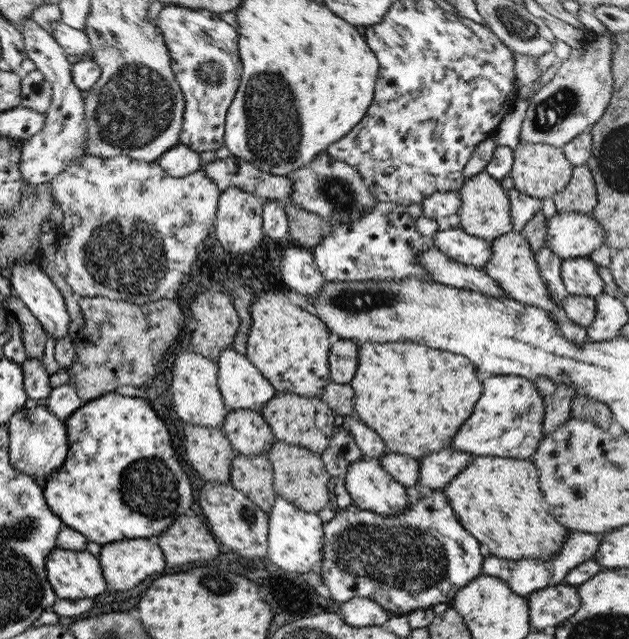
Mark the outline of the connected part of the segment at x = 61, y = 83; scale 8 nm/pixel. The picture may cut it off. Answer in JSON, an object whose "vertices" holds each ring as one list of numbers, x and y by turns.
{"vertices":[[30,18,22,20,19,28,27,51,27,62,33,63,44,74,52,88,51,104,44,112,44,123,38,133,25,139,21,147,20,175,26,184,49,182,57,172,84,154,86,126,84,123,84,99,80,90,71,82,71,65,62,48,49,32,43,30]]}

